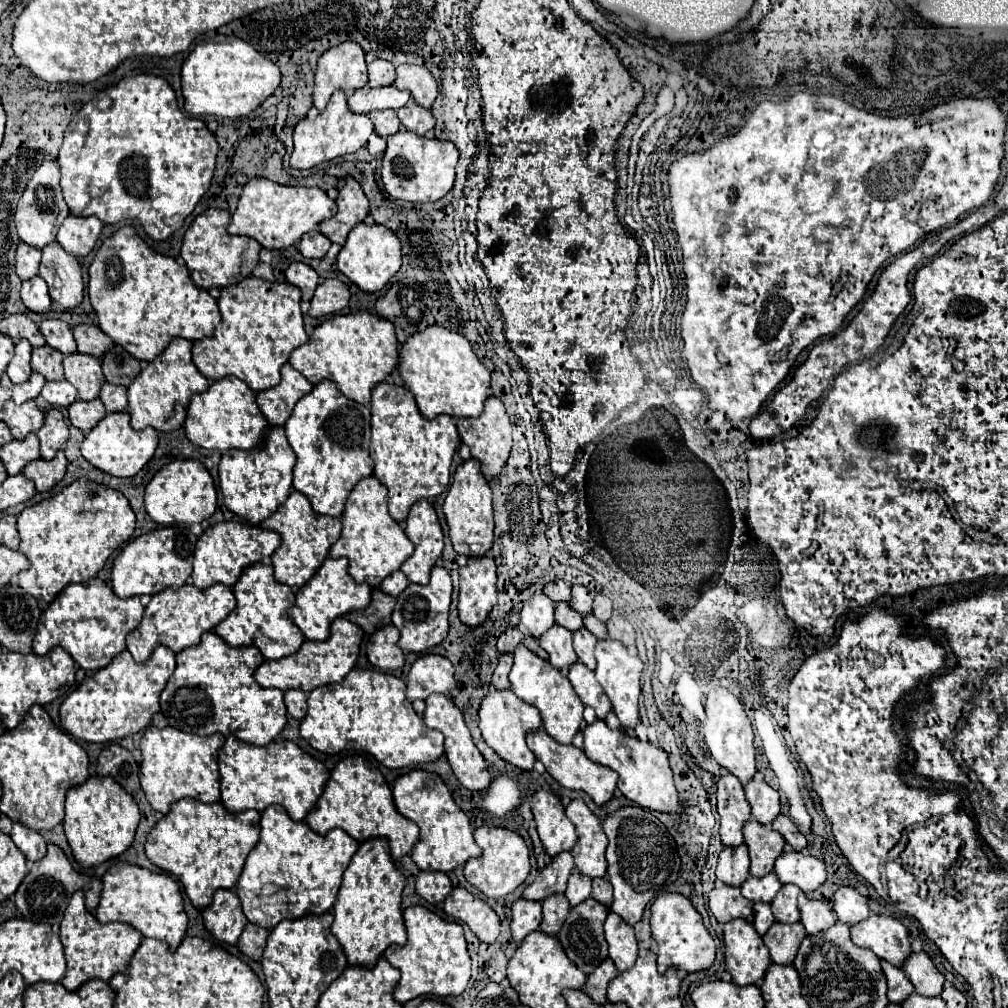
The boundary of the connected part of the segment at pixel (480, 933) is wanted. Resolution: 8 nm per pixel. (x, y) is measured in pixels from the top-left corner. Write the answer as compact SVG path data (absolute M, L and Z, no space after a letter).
M455 887L445 899L445 913L469 925L469 929L485 943L493 943L499 935L497 913L479 897L463 887Z

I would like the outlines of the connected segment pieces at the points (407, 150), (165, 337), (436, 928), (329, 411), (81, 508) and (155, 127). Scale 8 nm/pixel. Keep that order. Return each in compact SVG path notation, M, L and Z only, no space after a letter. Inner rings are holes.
M401 129L395 137L387 137L387 149L381 165L381 181L385 191L399 201L409 203L429 203L445 197L455 183L455 165L459 161L459 151L451 141L419 137Z
M133 225L121 227L117 233L107 237L103 245L97 249L95 259L89 265L87 291L103 333L107 333L115 343L119 343L139 361L153 361L173 337L185 337L189 341L211 337L215 333L215 327L221 323L217 301L209 295L209 291L197 287L189 279L189 271L175 259L165 257L157 253L153 247L149 247L137 235Z
M411 905L403 911L405 927L407 927L407 943L391 945L383 953L383 957L401 971L401 979L393 991L393 997L399 1003L405 1003L419 995L459 995L467 987L471 979L471 961L467 953L467 943L463 935L463 927L455 921L445 921L433 911Z
M321 381L313 387L311 393L301 397L291 413L291 417L285 423L285 433L287 441L293 447L297 455L297 463L293 469L293 487L307 495L311 501L313 511L339 517L343 513L343 505L351 489L363 479L373 473L373 459L369 457L369 437L371 437L371 427L369 427L371 411L369 407L351 401L343 393L339 393L339 387L333 381Z
M77 479L57 495L25 507L17 517L17 531L21 535L19 549L31 563L19 573L19 585L35 599L51 603L69 583L95 577L109 555L129 541L135 531L135 513L117 489L91 479Z
M147 73L123 77L117 85L103 89L99 97L101 95L107 95L113 101L107 111L99 111L97 101L89 101L67 127L57 157L61 165L63 197L71 215L97 215L103 223L139 219L151 239L163 241L183 225L185 217L191 215L197 201L209 189L219 151L217 141L201 119L189 117L179 109L175 91L163 77Z

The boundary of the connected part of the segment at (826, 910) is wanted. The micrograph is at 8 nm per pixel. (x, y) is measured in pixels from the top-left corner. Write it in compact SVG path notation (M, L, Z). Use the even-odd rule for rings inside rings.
M809 899L803 907L801 907L801 923L805 925L809 935L815 935L823 929L829 929L831 925L835 925L837 917L833 913L833 909L817 899Z

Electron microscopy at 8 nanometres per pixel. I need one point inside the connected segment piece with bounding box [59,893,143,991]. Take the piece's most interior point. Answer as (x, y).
(93, 951)

